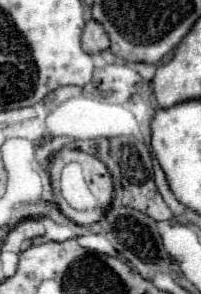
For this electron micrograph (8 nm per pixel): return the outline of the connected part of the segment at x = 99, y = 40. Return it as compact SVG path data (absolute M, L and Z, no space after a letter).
M88 20L86 22L86 28L82 32L82 46L88 54L96 54L96 52L102 52L106 50L110 44L108 40L108 34L104 30L104 26L96 20Z

